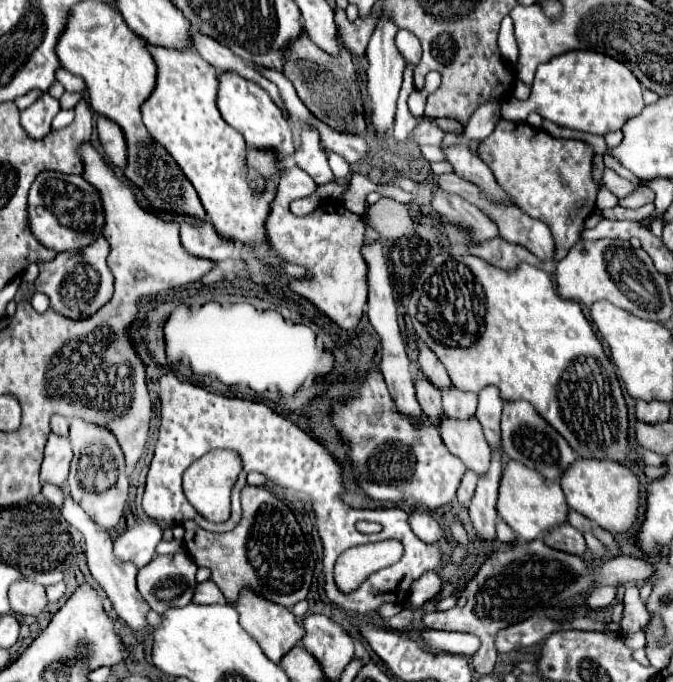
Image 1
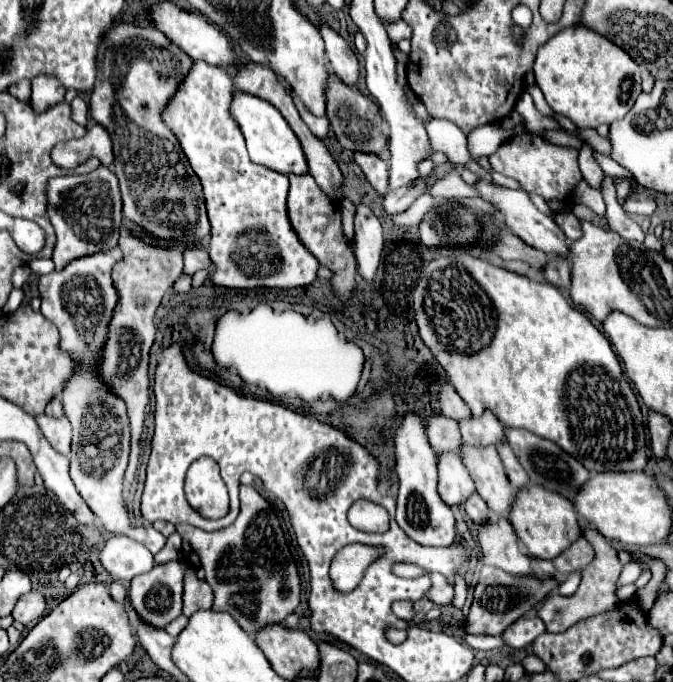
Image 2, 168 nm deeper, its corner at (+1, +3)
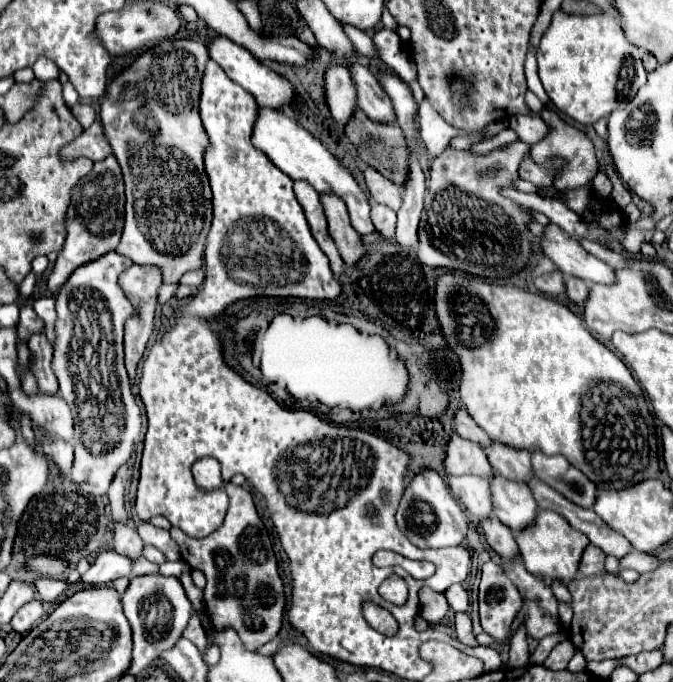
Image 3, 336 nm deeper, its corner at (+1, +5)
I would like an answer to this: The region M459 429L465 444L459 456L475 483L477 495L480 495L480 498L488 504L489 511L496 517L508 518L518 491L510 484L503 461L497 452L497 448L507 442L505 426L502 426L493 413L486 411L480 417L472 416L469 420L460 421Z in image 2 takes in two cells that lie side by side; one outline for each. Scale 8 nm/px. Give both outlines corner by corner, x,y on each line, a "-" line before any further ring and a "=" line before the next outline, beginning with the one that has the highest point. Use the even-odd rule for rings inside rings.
486,411
480,417
473,417
469,420
459,422
463,442
471,447
498,448
501,444
507,442
505,435
505,426
498,421
493,413
=
465,445
459,456
475,483
477,495
488,504
489,511
496,517
508,518
518,491
508,480
497,448

